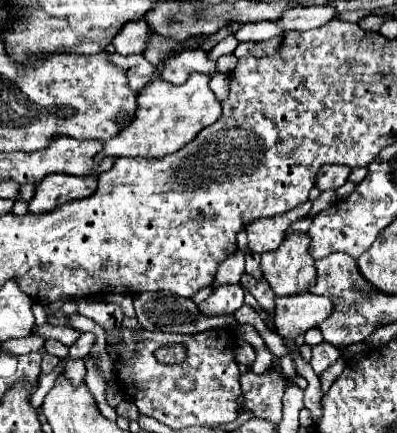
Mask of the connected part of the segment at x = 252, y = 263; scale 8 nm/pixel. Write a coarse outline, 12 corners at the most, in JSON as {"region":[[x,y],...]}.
{"region":[[246,255],[246,273],[254,279],[262,279],[260,255]]}

